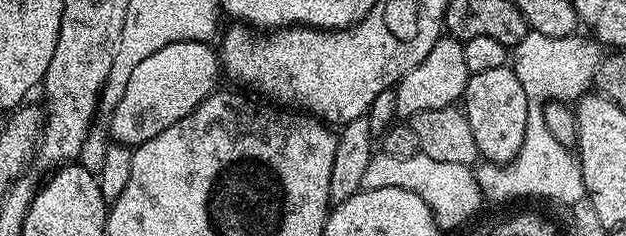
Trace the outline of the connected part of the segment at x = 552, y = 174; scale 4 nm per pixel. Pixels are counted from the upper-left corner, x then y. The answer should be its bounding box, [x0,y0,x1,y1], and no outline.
[477,30,604,206]

